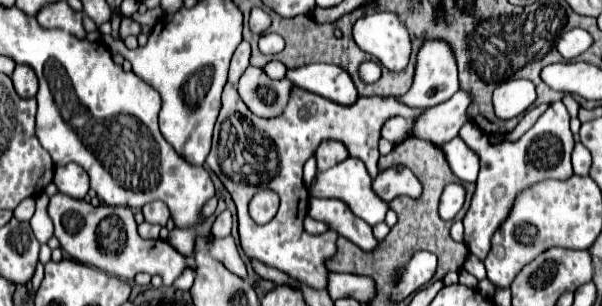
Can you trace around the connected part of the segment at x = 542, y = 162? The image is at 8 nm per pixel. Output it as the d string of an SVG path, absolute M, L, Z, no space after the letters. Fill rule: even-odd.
M563 102L549 104L549 108L533 124L533 128L527 130L517 142L491 144L487 142L487 134L483 134L473 122L463 124L463 128L459 130L459 138L463 138L463 142L471 150L475 150L481 158L477 190L473 194L471 208L467 210L463 218L463 224L465 224L463 242L467 244L467 248L471 244L471 254L475 254L479 260L485 260L491 248L491 236L507 218L519 190L535 182L541 182L545 178L567 180L573 174L573 168L571 168L573 134L569 130L569 114Z

